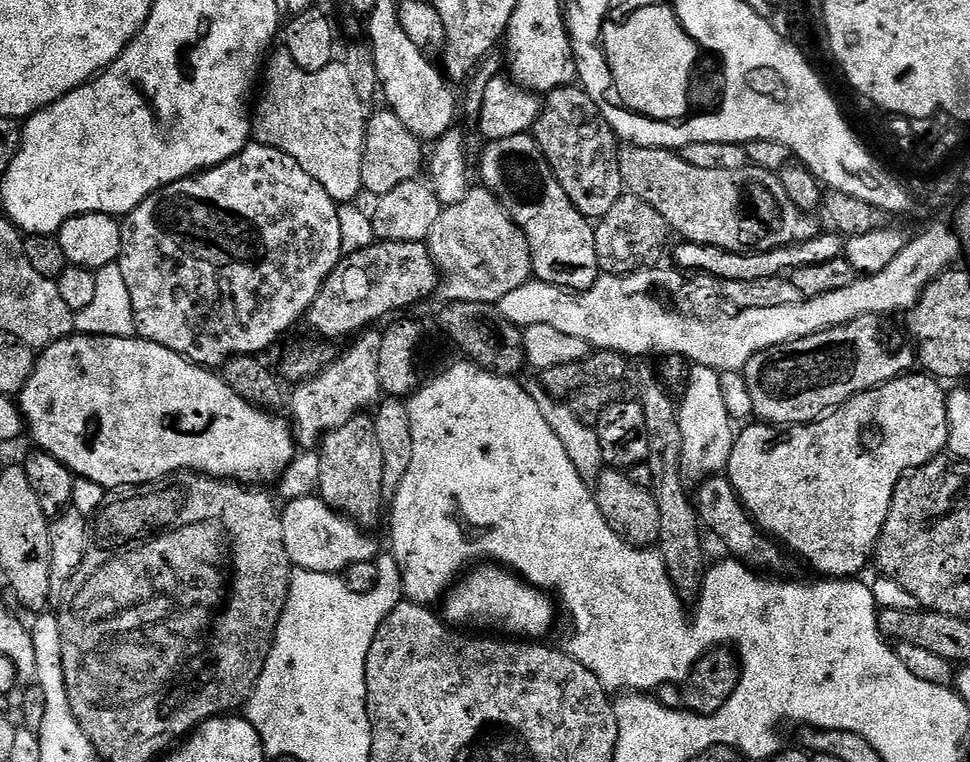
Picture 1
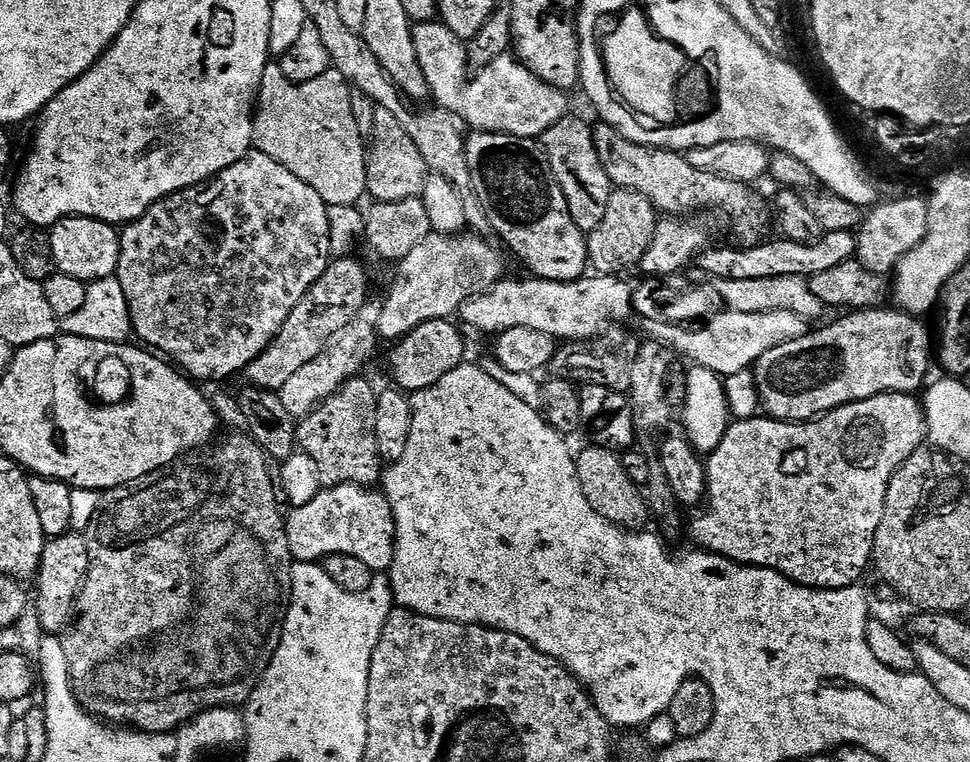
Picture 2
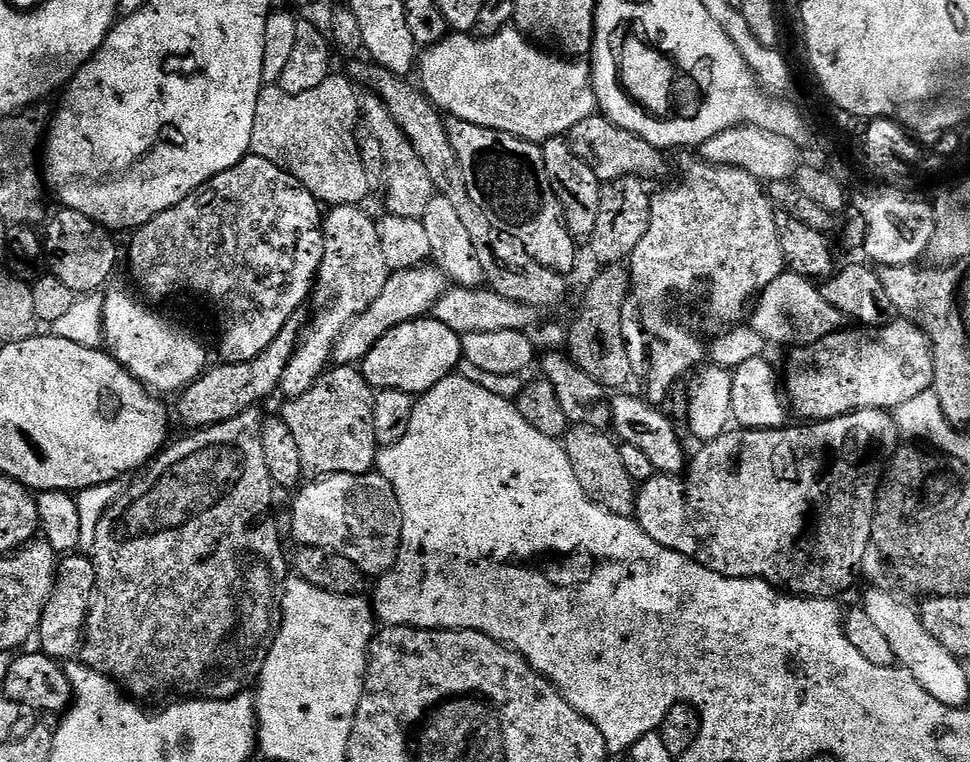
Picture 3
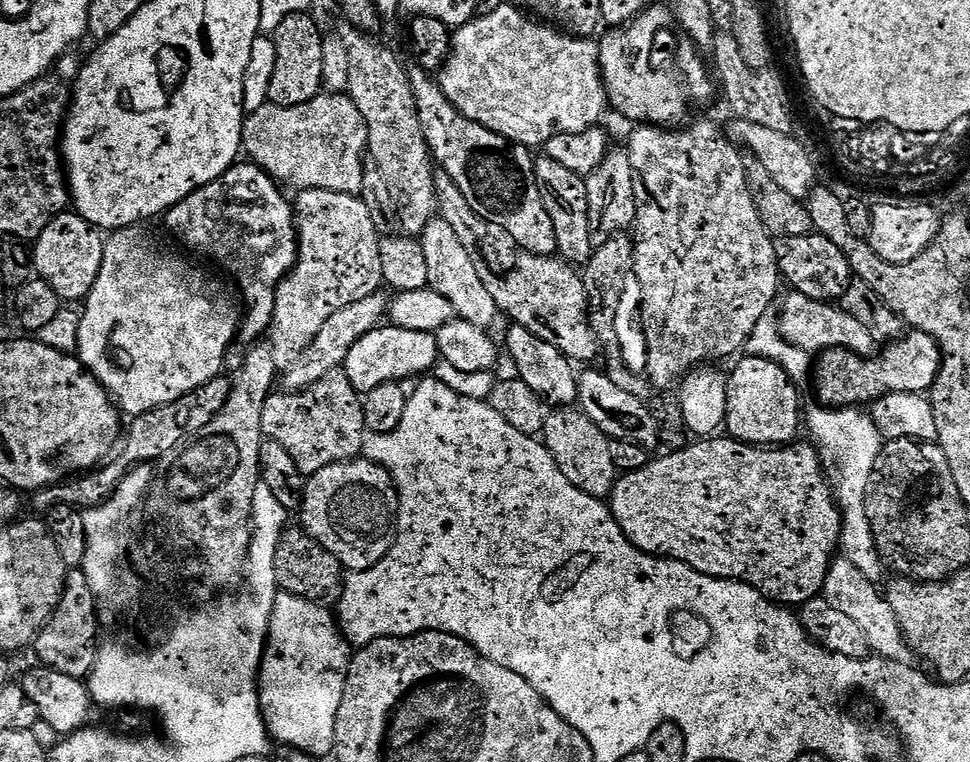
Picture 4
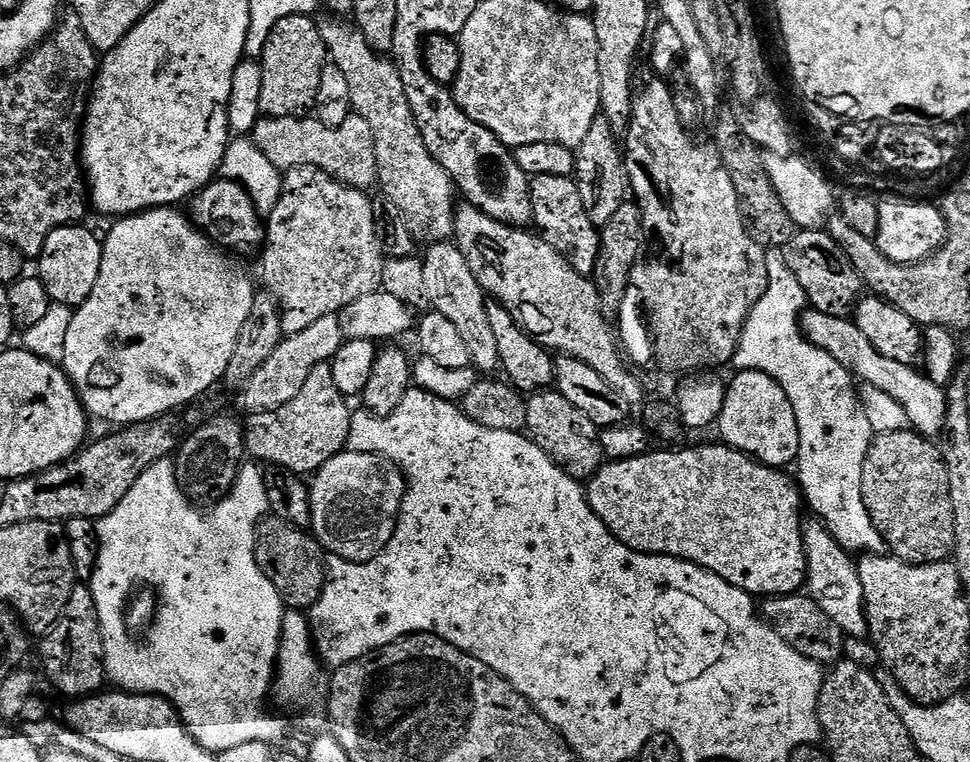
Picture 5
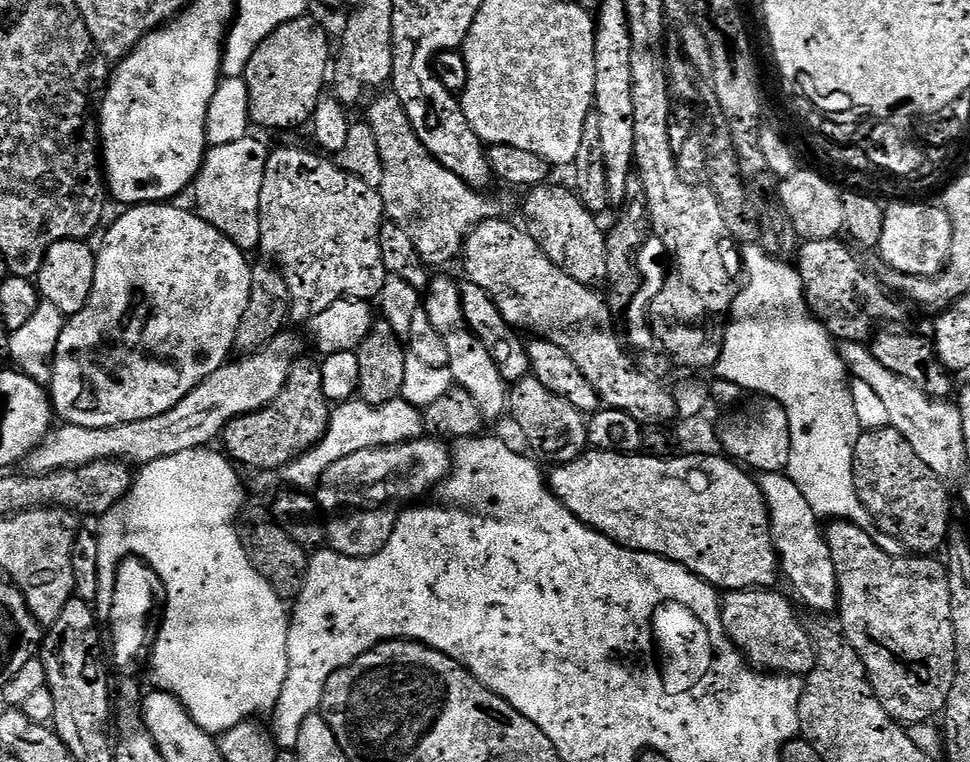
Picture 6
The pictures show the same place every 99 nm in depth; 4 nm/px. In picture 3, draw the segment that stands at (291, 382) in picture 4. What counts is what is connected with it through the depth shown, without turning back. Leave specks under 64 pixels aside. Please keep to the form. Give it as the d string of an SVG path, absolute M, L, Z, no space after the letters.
M421 266L402 272L391 273L378 298L361 316L357 316L339 336L332 350L333 361L340 366L356 366L376 342L396 326L420 317L427 317L433 311L438 298L446 290L446 277L435 266Z

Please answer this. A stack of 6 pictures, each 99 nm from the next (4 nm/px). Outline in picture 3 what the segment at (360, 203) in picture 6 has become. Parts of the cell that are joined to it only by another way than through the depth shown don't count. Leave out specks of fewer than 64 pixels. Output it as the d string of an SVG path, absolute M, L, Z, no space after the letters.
M337 204L329 211L332 213L324 216L324 253L314 285L315 295L320 295L324 309L313 318L312 329L302 336L303 347L305 344L308 348L316 348L299 357L300 385L296 385L295 375L282 378L279 391L285 392L285 397L301 396L316 385L333 363L332 350L337 338L357 316L367 310L386 286L390 273L386 257L382 255L382 245L378 242L377 221L371 220L364 210L355 204Z

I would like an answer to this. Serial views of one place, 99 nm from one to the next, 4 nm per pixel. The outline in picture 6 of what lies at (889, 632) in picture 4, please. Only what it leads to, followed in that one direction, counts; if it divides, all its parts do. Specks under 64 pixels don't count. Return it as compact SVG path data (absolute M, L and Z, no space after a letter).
M766 473L759 477L759 482L772 519L772 541L780 557L783 579L785 576L792 583L793 590L804 599L806 607L816 612L835 613L840 587L832 551L822 531L821 517L810 510L810 502L802 498L802 490L798 490L798 486L794 486L785 473Z

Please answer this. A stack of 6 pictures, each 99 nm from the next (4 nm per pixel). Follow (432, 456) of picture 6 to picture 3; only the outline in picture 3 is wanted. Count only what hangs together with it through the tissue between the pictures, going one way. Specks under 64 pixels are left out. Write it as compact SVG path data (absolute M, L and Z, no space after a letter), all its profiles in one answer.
M379 472L321 476L305 483L295 496L292 532L296 535L297 545L325 548L344 555L372 578L391 572L400 549L402 512L394 486L390 486Z

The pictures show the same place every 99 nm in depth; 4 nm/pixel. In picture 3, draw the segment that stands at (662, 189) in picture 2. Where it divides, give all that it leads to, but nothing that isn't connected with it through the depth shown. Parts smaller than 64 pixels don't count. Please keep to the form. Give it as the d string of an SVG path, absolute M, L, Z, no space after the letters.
M594 114L590 118L582 118L578 126L574 126L566 134L568 144L576 156L585 154L590 161L596 177L601 182L626 178L627 176L664 176L668 172L668 164L664 161L665 153L659 148L650 146L642 137L635 136L630 130L622 130L618 125L608 121L603 114Z

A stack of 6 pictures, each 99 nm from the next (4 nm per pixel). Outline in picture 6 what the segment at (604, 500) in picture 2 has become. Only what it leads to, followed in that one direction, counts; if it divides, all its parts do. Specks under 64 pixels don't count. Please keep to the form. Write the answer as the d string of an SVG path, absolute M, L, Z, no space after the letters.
M531 374L511 385L507 407L510 409L510 416L512 412L513 422L520 427L525 442L533 448L531 451L533 453L541 452L546 459L552 460L553 465L568 464L572 460L577 460L579 456L584 455L589 447L588 422L585 413L580 412L574 406L570 406L570 402L566 402L566 398L558 398L558 394L546 390L546 386L542 386L542 382L538 382L536 377Z

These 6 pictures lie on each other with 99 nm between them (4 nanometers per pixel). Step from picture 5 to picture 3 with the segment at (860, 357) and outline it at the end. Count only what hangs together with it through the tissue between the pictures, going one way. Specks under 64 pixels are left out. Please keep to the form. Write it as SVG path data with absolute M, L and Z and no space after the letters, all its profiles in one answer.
M791 270L784 271L778 278L774 278L774 282L770 282L770 286L760 289L760 295L756 297L750 312L750 327L769 345L813 344L841 331L845 324L845 316L834 310L830 302L826 302L820 288L813 281Z

